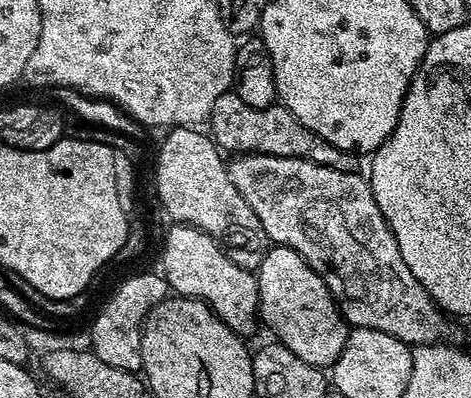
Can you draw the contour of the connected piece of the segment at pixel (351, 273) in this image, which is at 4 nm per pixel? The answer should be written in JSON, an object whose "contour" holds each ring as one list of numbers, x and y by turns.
{"contour":[[239,153,232,159,235,160,228,162,230,180,233,181,233,185,237,185,237,193,241,193,241,197,245,197,249,209,253,209,253,213,257,213,259,223,263,226,263,234,272,244,296,251,304,261,325,276,331,289,331,295,339,305,340,315,347,320,352,328,368,327,369,329,384,331,408,345,441,343,448,338,447,334,450,333,451,327,446,323,448,320,445,318,444,312,440,311,438,305,431,300,429,293,417,281,417,277,413,277,413,273,409,273,409,265,405,265,405,257,401,257,401,249,397,249,397,241,393,237,391,227,385,221,381,209,377,209,377,201,371,192,371,184,364,176,362,179,362,174,354,171,338,171,337,169,329,169,325,165,317,165,313,161,294,159,293,157,277,157,276,155]]}

